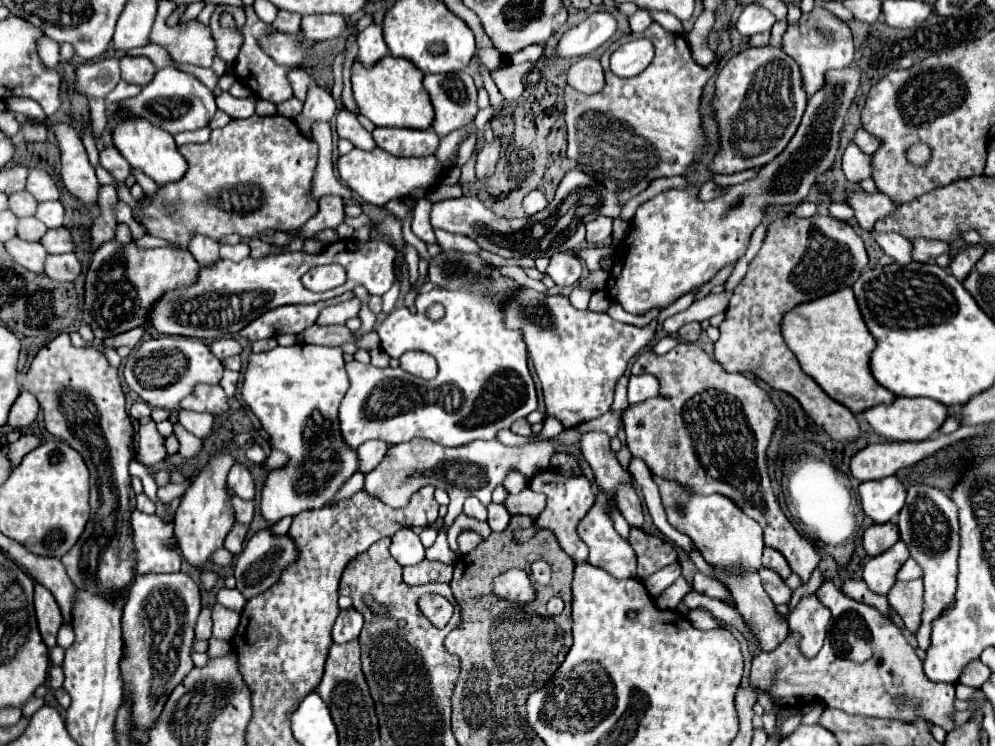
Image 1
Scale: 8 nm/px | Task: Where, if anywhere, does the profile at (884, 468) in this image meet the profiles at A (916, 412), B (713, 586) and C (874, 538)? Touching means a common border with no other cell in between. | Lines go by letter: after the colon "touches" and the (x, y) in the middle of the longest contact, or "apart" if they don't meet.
A: touches (912, 441)
B: apart
C: apart

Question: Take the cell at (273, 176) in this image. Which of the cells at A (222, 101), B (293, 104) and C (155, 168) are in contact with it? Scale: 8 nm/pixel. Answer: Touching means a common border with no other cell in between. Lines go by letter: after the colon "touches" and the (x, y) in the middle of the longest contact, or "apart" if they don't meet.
A: touches (244, 117)
B: touches (285, 116)
C: touches (183, 174)

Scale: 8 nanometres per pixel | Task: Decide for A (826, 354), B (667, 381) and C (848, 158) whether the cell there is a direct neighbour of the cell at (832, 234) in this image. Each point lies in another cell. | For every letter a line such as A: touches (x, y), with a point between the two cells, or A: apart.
A: touches (799, 360)
B: touches (728, 371)
C: apart

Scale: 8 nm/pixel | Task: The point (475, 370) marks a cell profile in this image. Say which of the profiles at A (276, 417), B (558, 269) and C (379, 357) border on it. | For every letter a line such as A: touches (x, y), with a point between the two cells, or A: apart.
A: touches (339, 408)
B: apart
C: touches (378, 367)

